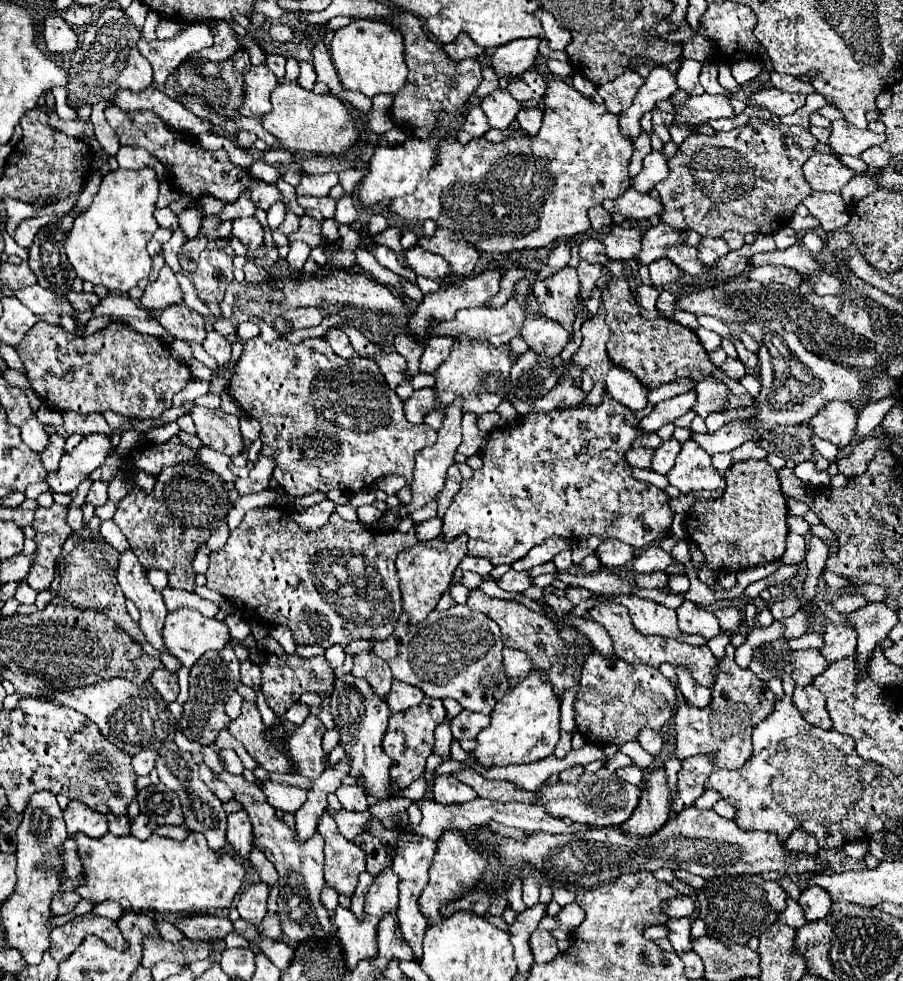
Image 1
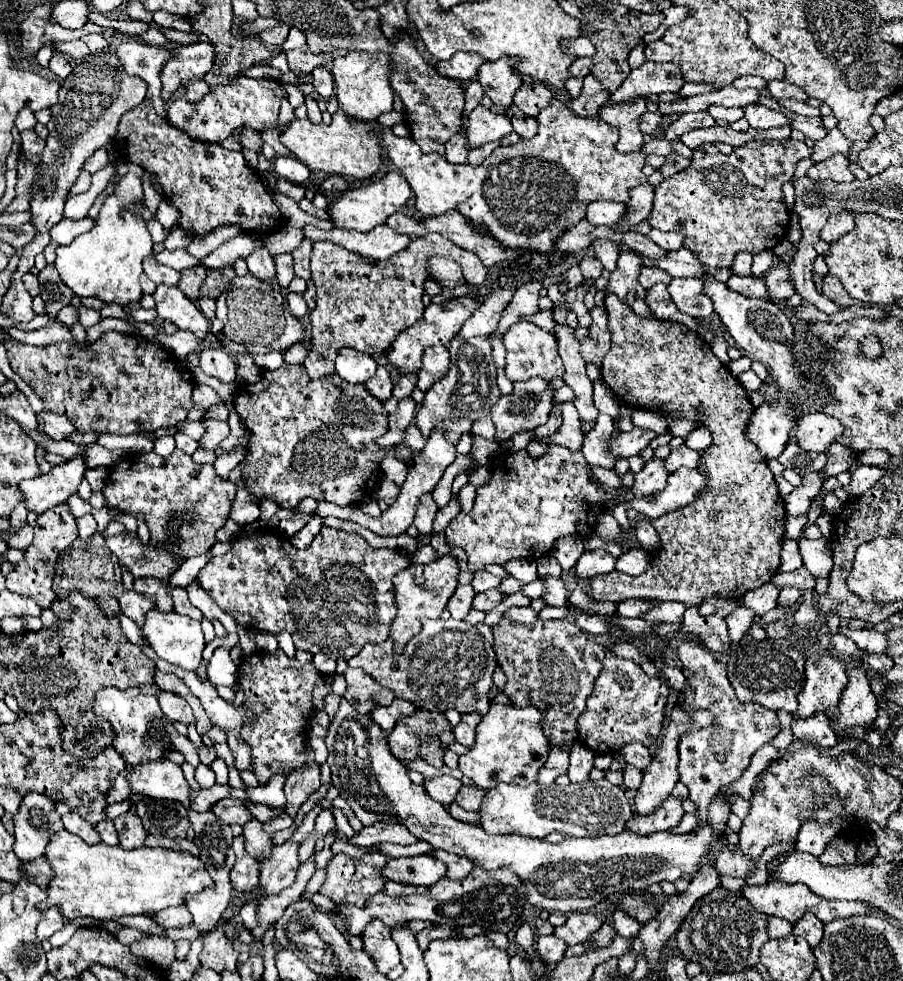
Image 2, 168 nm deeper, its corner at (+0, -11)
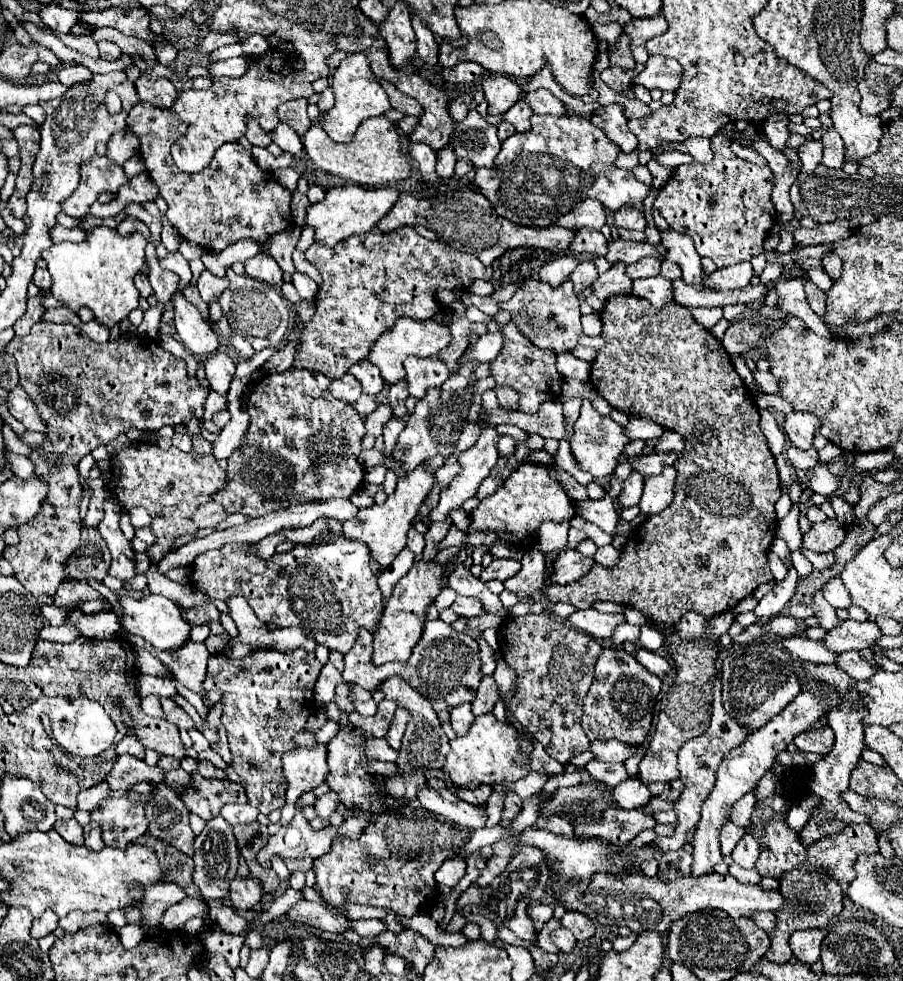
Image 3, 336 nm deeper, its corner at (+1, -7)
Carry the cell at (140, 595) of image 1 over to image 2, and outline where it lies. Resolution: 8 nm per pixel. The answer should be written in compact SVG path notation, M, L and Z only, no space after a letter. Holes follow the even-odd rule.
M137 578L133 584L133 590L139 594L147 594L157 600L157 608L163 610L173 610L173 600L169 596L169 580L159 580L159 578Z

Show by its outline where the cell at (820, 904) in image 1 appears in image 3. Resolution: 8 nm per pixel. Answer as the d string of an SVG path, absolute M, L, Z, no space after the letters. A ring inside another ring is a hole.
M806 928L806 930L796 930L790 936L790 948L794 956L802 964L812 964L820 958L820 944L824 940L824 932L818 928Z

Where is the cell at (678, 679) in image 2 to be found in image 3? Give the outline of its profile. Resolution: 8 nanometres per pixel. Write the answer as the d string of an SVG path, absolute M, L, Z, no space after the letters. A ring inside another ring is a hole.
M644 648L638 650L636 660L638 660L642 666L646 666L650 672L654 672L656 676L666 676L666 674L670 674L670 670L672 670L672 666L668 664L666 658L662 658L660 654L654 654L654 652L650 652L650 650L644 650Z

